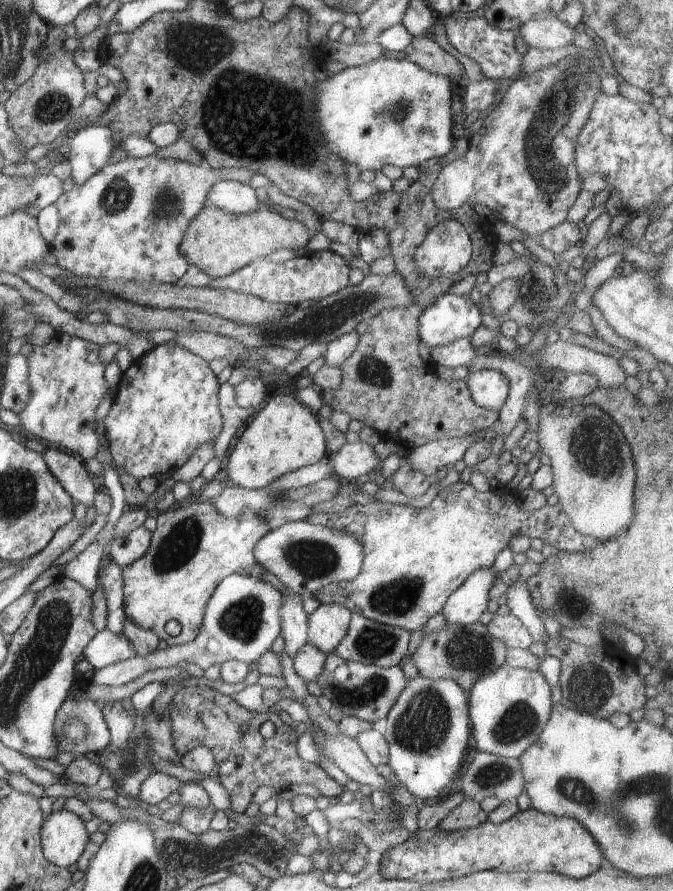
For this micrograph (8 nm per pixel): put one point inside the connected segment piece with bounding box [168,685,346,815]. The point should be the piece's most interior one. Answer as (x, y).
(200, 716)

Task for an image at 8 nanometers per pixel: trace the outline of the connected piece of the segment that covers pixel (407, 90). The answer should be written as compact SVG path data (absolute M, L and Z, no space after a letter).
M384 56L357 67L346 67L337 74L327 74L325 80L318 80L316 92L318 118L328 140L328 148L340 154L347 166L358 167L361 173L365 170L376 172L386 165L400 168L418 166L434 157L449 156L455 144L452 136L452 102L455 102L452 101L452 82L408 59Z

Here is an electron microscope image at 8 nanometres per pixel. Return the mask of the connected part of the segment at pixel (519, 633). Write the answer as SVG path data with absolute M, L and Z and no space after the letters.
M510 613L508 615L496 615L487 624L490 636L501 640L507 647L528 650L533 644L532 636L526 626Z

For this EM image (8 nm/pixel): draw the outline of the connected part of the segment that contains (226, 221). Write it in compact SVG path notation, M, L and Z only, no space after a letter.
M206 204L188 225L179 249L189 266L200 268L212 278L222 278L276 250L288 248L297 251L298 248L304 248L312 235L308 226L299 220L288 220L265 207L240 216Z

